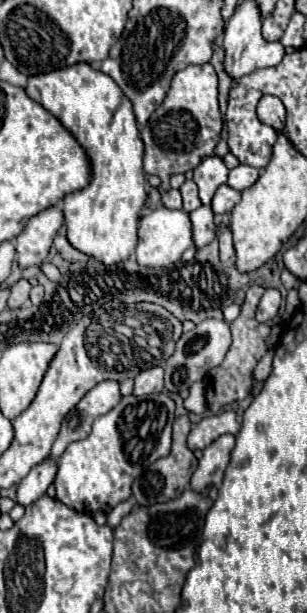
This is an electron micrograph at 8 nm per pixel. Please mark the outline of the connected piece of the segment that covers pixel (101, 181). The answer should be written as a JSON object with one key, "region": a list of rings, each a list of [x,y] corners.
{"region":[[[85,61],[65,69],[31,75],[25,91],[73,133],[91,161],[91,183],[63,199],[69,243],[105,265],[125,261],[135,251],[139,211],[147,199],[143,141],[131,101],[107,73],[101,73]]]}

